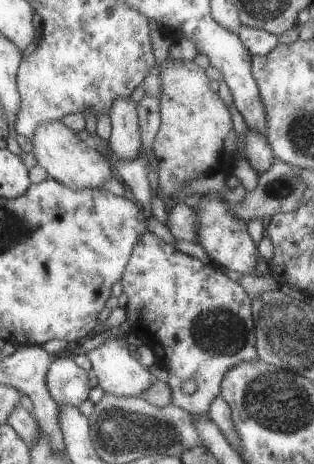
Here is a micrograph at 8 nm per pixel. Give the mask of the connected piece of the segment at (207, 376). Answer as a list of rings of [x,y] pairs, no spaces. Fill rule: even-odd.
[[[150,232],[144,233],[136,244],[121,283],[128,297],[126,321],[131,332],[156,355],[158,370],[173,389],[172,404],[186,409],[193,416],[209,415],[212,401],[220,395],[220,384],[228,369],[258,359],[251,299],[246,291],[239,283],[230,280],[219,266],[181,253]],[[185,380],[196,383],[193,394],[182,391]]]

